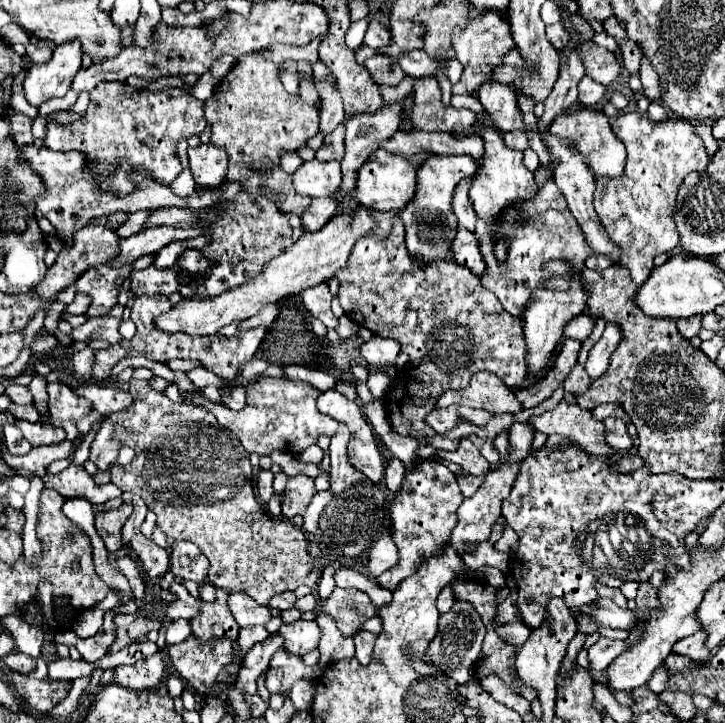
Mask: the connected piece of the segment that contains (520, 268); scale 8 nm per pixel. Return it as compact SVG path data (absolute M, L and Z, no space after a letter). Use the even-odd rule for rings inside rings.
M547 182L533 200L515 204L509 210L505 210L503 222L497 228L489 228L489 226L477 222L475 234L481 242L481 252L483 252L483 258L487 264L487 268L481 276L481 284L483 284L483 288L491 290L499 298L503 308L507 312L511 312L513 316L521 316L527 300L531 298L533 290L537 290L539 286L567 290L569 280L565 276L545 278L545 274L543 274L545 262L549 262L549 260L571 262L571 272L577 274L585 268L585 260L589 256L593 256L593 250L587 246L587 240L583 238L583 230L579 230L579 224L575 222L575 218L571 218L571 212L567 210L567 202L565 202L563 194L559 194L559 188L555 186L555 182ZM495 234L507 234L511 238L509 250L507 250L507 268L503 268L493 254L491 238Z

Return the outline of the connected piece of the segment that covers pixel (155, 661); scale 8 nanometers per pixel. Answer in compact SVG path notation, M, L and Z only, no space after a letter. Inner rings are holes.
M155 652L151 656L145 656L137 660L135 664L129 666L117 666L115 668L115 684L135 690L135 692L145 692L145 690L157 690L163 680L167 680L167 670L165 670L165 652Z

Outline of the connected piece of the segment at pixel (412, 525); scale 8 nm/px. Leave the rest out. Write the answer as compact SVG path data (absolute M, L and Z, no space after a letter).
M421 460L413 466L413 470L407 472L401 486L401 494L391 504L393 540L399 548L401 558L393 570L377 578L381 588L395 590L403 578L411 576L417 570L417 566L423 562L423 556L437 554L445 546L445 542L451 536L451 530L455 528L457 522L455 514L461 502L463 494L457 486L455 474L445 464L433 460Z

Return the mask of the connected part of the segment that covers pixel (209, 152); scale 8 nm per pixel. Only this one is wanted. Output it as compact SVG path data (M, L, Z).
M213 144L189 148L189 166L199 186L219 186L227 176L227 152Z

